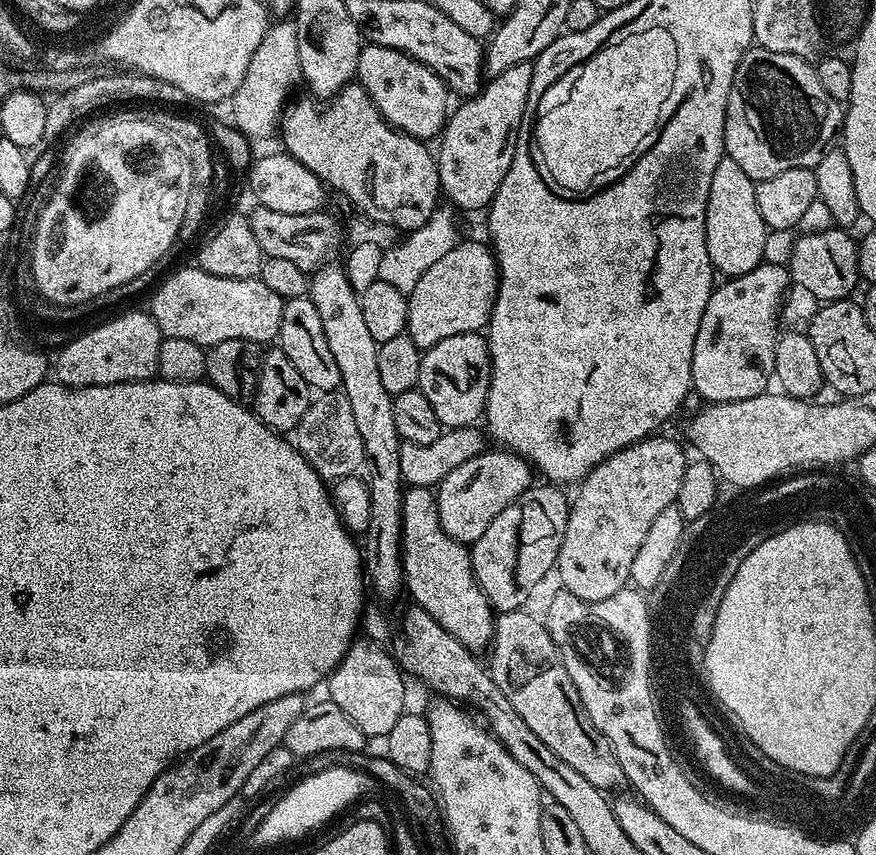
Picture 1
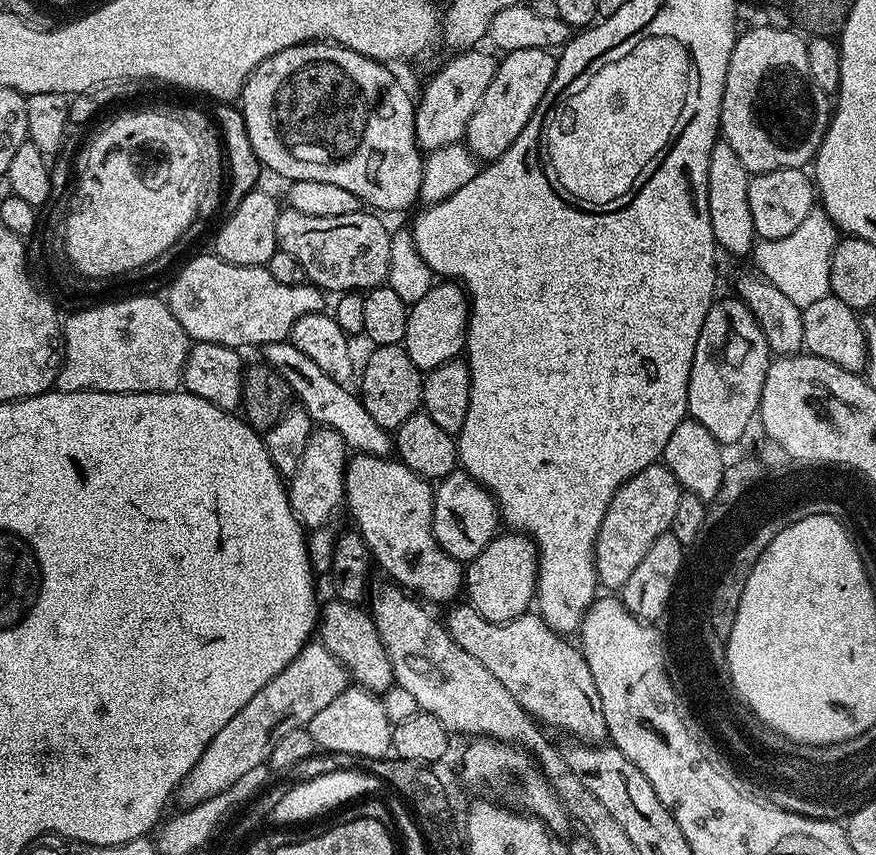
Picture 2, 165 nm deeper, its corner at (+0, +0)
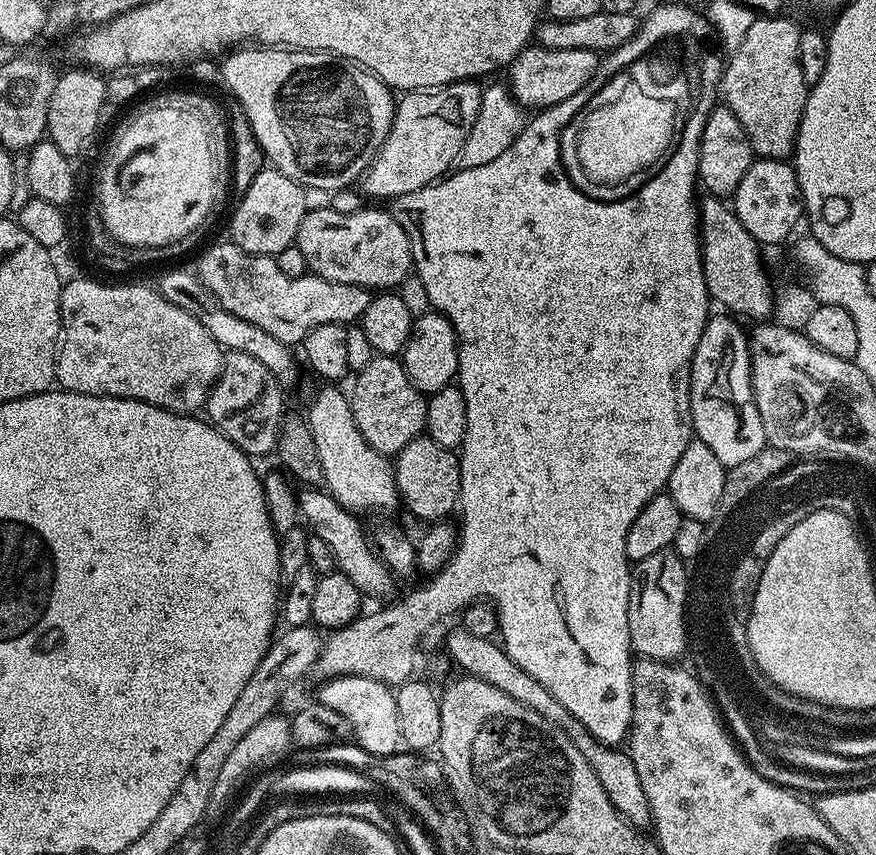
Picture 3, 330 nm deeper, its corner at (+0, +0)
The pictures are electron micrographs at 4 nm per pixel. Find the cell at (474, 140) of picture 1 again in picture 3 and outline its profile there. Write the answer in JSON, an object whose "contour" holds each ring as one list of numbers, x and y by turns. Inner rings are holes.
{"contour":[[539,46,523,48,507,69,507,87,516,103,526,110,543,110,558,102,566,102,570,94,578,94,592,80,600,67,601,57,590,50,550,50]]}

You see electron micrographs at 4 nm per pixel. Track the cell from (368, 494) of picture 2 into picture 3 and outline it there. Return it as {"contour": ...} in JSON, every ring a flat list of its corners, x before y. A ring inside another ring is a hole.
{"contour":[[320,386,316,393,312,396,312,401,308,404,308,412,306,411,306,419,310,426,310,434,314,434,314,446,318,450,318,459,322,461,322,474,324,475,323,487,330,493,331,496,338,501,342,507,348,509,349,512,355,512,357,514,365,514,364,512,384,512,380,514,392,514,397,507,401,507,402,501,400,498,400,492,396,489,396,470,393,461,389,457,384,456,378,450,374,450,374,446,370,446,370,442,366,442,366,438,362,438,362,430,358,430,358,422,354,422,354,414,352,413,352,402,347,395,344,396,339,392,339,387,336,386]]}

